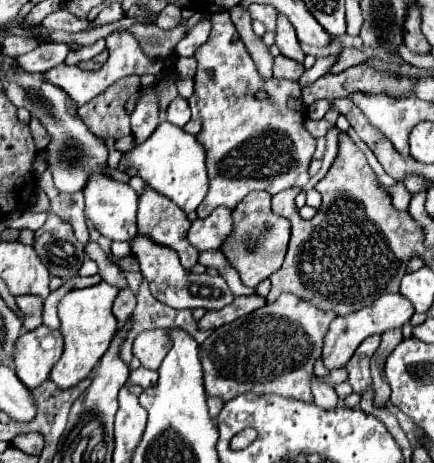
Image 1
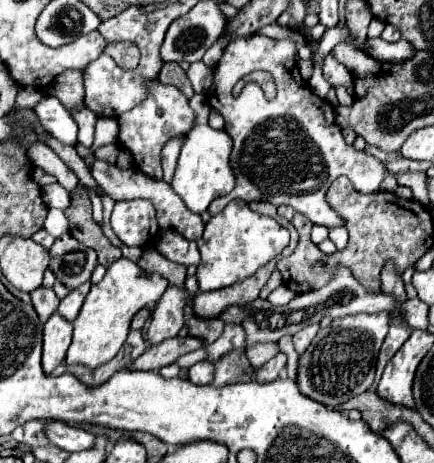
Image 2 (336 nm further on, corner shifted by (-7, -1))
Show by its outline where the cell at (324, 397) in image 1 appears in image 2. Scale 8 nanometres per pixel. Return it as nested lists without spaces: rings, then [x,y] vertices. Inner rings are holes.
[[[314,324],[314,326],[306,326],[304,330],[300,330],[298,334],[294,334],[294,336],[292,336],[292,340],[294,340],[294,348],[296,348],[298,356],[300,356],[300,354],[304,354],[306,346],[310,346],[312,338],[316,336],[316,332],[318,332],[318,326]]]

